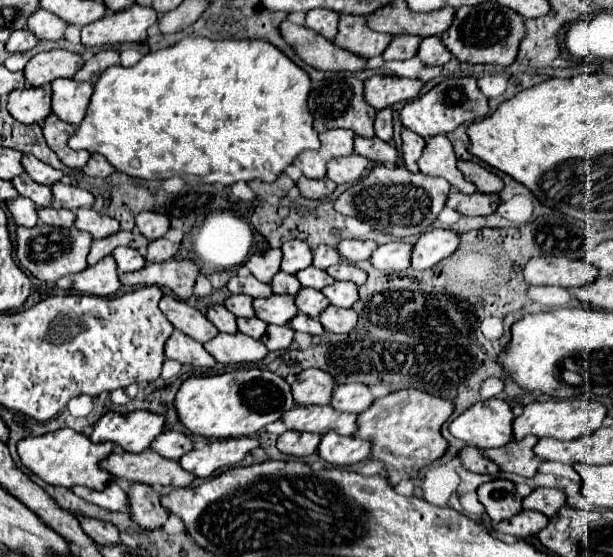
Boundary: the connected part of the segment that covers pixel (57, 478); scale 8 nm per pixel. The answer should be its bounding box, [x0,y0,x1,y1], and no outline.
[17,429,115,491]

